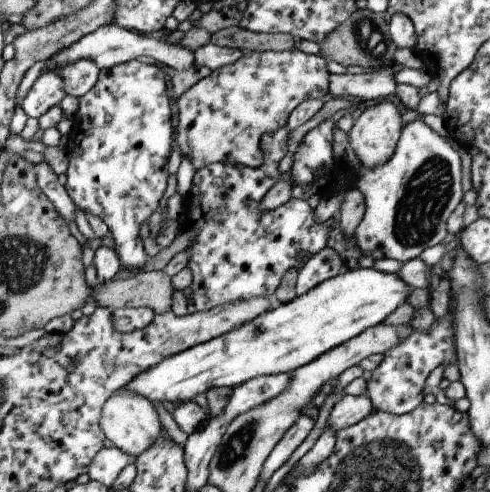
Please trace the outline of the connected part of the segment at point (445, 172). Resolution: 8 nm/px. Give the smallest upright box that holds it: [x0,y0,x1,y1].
[353,118,462,263]

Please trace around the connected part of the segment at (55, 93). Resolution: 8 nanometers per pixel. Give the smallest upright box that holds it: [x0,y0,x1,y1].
[20,67,65,119]

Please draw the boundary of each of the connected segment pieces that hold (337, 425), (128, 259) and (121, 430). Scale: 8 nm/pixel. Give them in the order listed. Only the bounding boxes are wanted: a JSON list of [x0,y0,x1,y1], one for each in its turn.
[[326,393,373,432],[63,59,174,270],[98,387,161,458]]

